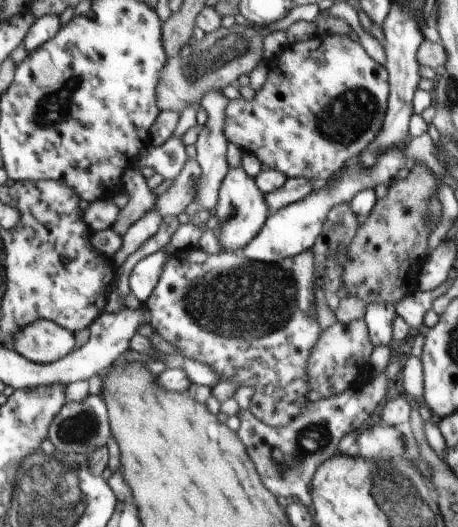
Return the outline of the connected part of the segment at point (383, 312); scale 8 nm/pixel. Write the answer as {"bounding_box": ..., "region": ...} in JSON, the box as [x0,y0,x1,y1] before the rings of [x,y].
{"bounding_box":[363,303,395,346],"region":[[[368,303],[365,306],[363,319],[370,334],[373,346],[388,346],[392,338],[392,325],[395,320],[395,305],[384,303]]]}

